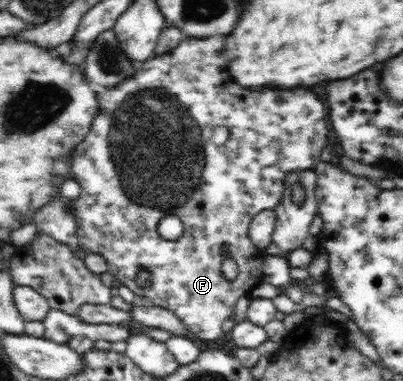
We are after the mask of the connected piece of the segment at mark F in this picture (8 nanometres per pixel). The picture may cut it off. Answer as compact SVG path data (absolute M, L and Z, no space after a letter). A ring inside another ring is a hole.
M215 34L206 40L196 40L195 37L184 39L169 53L156 55L142 63L140 70L136 70L130 78L126 78L126 84L122 84L120 92L118 86L108 88L104 92L98 92L98 100L102 100L102 112L94 118L94 126L90 128L90 134L84 138L78 148L74 148L72 156L72 180L80 185L80 195L72 201L75 211L77 228L77 245L86 253L102 255L107 260L109 273L116 278L117 285L127 286L138 298L149 298L157 307L162 307L178 316L178 319L186 325L186 329L196 341L215 341L223 336L222 324L231 316L239 298L250 296L252 288L263 281L262 254L259 248L254 247L249 237L251 220L259 212L266 209L274 209L280 204L285 193L286 177L293 172L312 170L315 161L320 158L322 150L327 146L328 132L330 132L329 120L326 115L326 106L318 95L304 87L298 87L291 91L270 90L264 92L248 92L242 90L236 82L232 82L222 56L222 40L224 34ZM164 215L174 215L180 218L184 230L182 236L176 240L168 240L158 232L158 223ZM228 244L228 250L236 261L238 272L234 279L226 279L222 273L222 250L220 246ZM140 270L147 270L152 274L151 287L140 289L136 285L136 274Z

